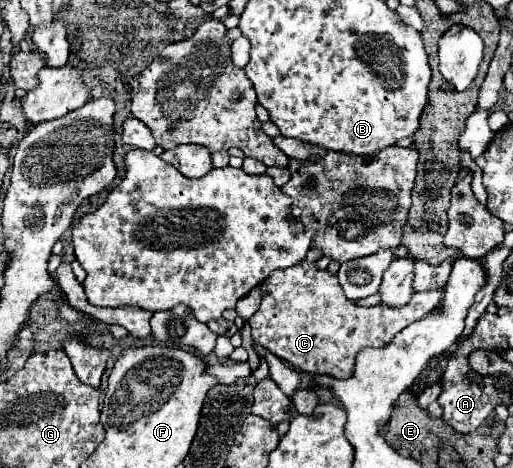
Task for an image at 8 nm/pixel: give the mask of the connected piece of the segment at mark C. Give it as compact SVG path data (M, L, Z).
M300 262L292 268L272 272L260 286L262 304L250 316L252 340L274 356L290 362L296 370L326 374L332 378L350 378L354 374L356 354L362 348L382 348L412 322L422 320L442 300L444 288L436 292L416 292L406 306L394 308L376 304L370 308L346 300L340 284L328 270L318 270L316 262Z

